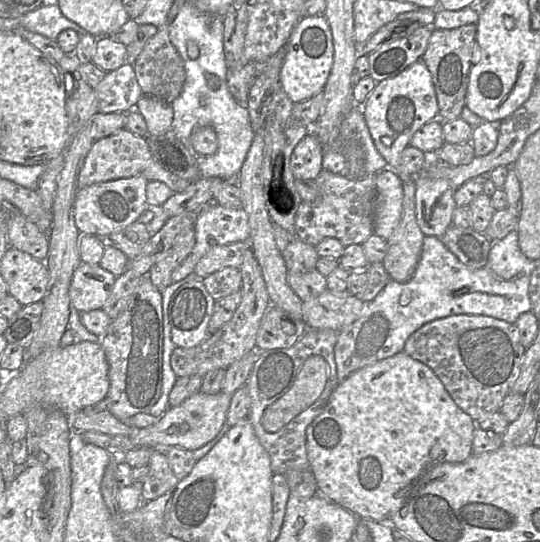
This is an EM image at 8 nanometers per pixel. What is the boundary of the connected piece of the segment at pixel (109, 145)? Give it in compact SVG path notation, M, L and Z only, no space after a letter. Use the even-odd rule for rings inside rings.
M126 128L114 134L96 140L88 152L83 167L79 172L78 189L88 187L99 182L117 180L142 175L148 181L160 181L166 184L173 192L184 191L191 182L179 178L173 173L166 173L153 159L147 141L142 136L137 136Z

